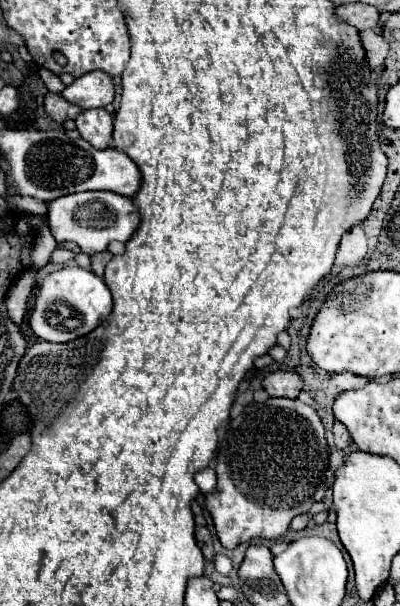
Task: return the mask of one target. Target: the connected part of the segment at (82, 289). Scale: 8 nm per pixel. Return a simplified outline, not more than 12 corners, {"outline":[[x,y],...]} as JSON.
{"outline":[[51,271],[29,325],[49,343],[91,333],[111,313],[105,281]]}

